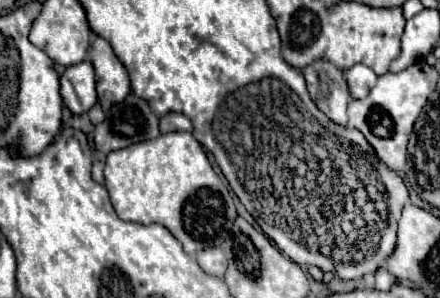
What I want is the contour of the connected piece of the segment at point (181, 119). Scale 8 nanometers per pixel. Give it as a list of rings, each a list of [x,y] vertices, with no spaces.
[[[168,112],[166,116],[160,118],[160,132],[170,132],[170,130],[192,130],[192,124],[184,114]]]

